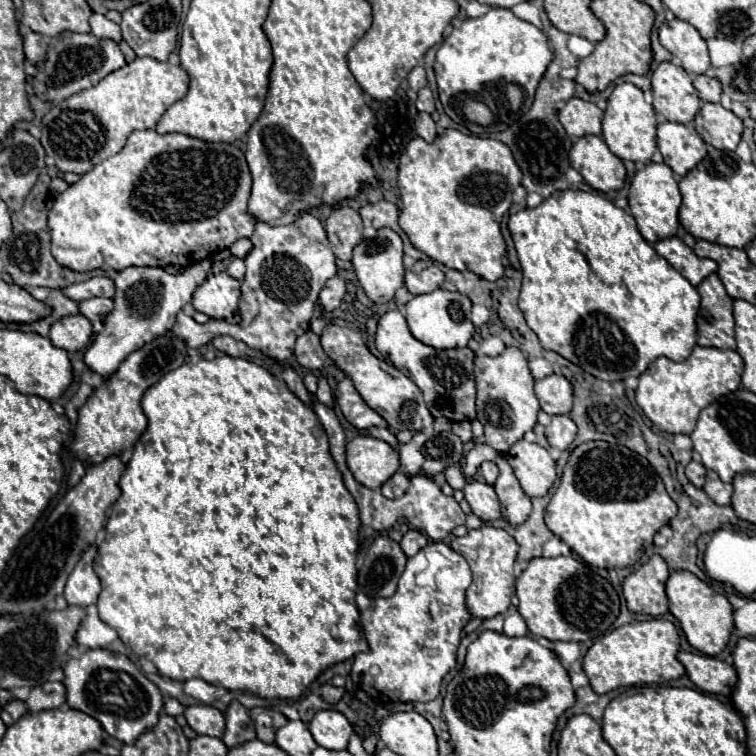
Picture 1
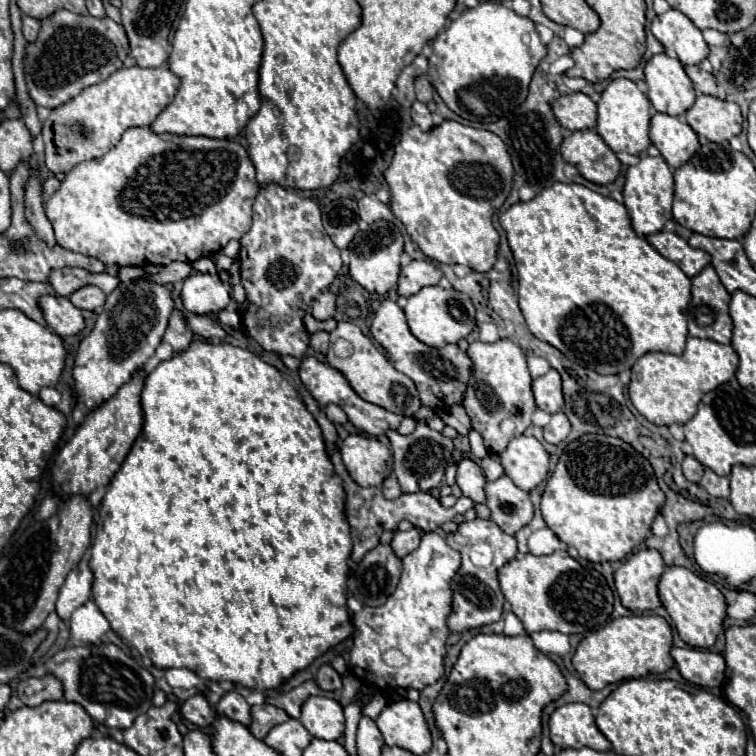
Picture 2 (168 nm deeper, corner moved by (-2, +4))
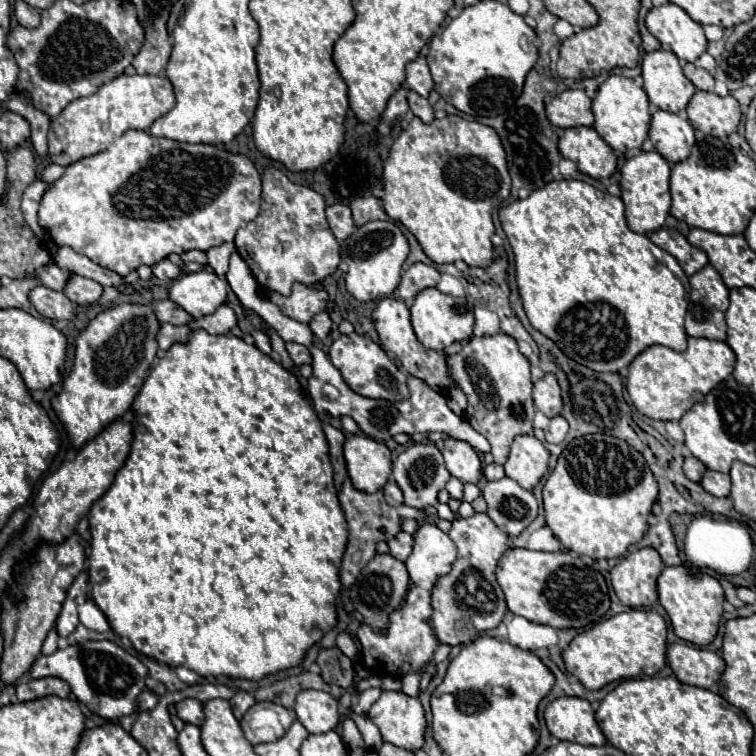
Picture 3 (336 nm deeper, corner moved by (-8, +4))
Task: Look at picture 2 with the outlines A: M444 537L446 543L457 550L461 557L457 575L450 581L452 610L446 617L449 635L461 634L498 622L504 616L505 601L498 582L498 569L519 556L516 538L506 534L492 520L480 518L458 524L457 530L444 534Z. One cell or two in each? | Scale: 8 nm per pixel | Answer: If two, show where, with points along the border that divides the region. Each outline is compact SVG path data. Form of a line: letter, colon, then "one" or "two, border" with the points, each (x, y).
A: one

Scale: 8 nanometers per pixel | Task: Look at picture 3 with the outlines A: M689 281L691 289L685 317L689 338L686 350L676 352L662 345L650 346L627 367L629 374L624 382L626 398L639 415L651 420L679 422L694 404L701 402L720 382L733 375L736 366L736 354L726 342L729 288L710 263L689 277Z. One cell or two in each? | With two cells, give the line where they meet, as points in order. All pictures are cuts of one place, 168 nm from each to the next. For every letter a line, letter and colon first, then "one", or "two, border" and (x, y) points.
A: two, border (689, 337), (701, 336), (725, 341)

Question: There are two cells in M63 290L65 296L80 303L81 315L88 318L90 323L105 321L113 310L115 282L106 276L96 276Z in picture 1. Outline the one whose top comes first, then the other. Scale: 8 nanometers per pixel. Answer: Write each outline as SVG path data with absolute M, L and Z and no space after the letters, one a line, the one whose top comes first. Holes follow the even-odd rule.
M96 276L84 282L72 284L63 290L65 296L78 303L96 297L114 299L115 282L106 276Z
M96 297L79 303L81 315L88 318L90 323L95 320L105 321L113 310L113 299L111 298Z

